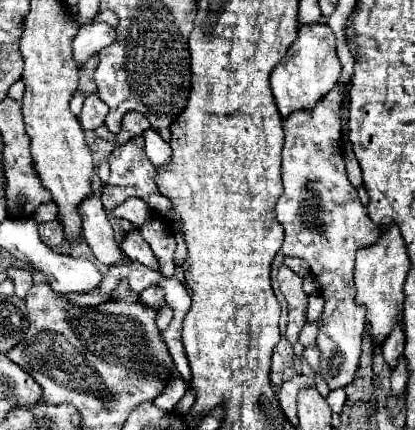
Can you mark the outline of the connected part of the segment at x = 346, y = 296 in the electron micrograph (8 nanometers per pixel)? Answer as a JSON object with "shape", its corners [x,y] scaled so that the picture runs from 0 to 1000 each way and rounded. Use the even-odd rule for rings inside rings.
{"shape":[[[812,193],[754,253],[711,258],[682,286],[687,337],[677,407],[687,444],[663,477],[667,514],[687,533],[682,593],[725,598],[745,612],[749,635],[769,658],[769,681],[783,695],[764,807],[773,816],[769,867],[798,905],[831,900],[851,886],[870,826],[884,719],[855,705],[855,588],[865,574],[904,565],[918,547],[918,533],[894,514],[884,481],[865,467],[860,440],[836,416],[822,347],[822,235],[827,198]]]}

